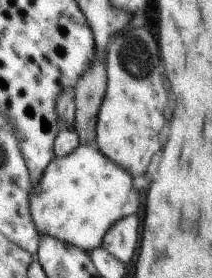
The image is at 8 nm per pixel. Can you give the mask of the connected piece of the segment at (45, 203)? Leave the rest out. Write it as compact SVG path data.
M96 140L81 144L66 157L56 155L31 195L30 209L41 237L52 236L88 253L103 247L109 229L140 207L133 175L109 160Z

